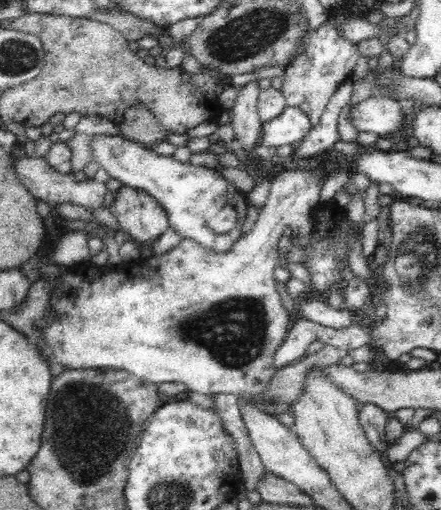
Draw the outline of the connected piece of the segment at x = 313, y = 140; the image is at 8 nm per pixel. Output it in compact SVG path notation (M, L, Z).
M351 78L344 82L343 85L339 85L335 95L331 97L319 123L312 127L307 135L299 141L298 148L293 152L295 157L299 159L317 157L317 155L333 149L333 145L340 140L337 131L337 118L341 109L350 104L354 85Z

